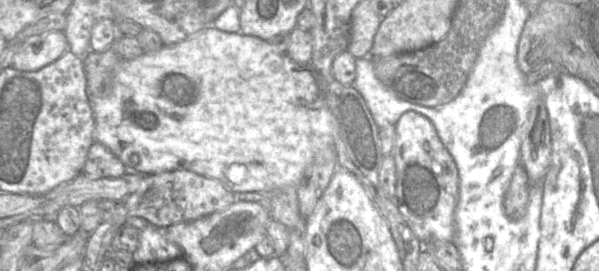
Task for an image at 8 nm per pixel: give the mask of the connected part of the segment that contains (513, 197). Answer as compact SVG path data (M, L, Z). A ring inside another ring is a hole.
M519 164L511 178L504 196L505 214L513 220L522 218L526 212L529 197L530 180L526 170Z

